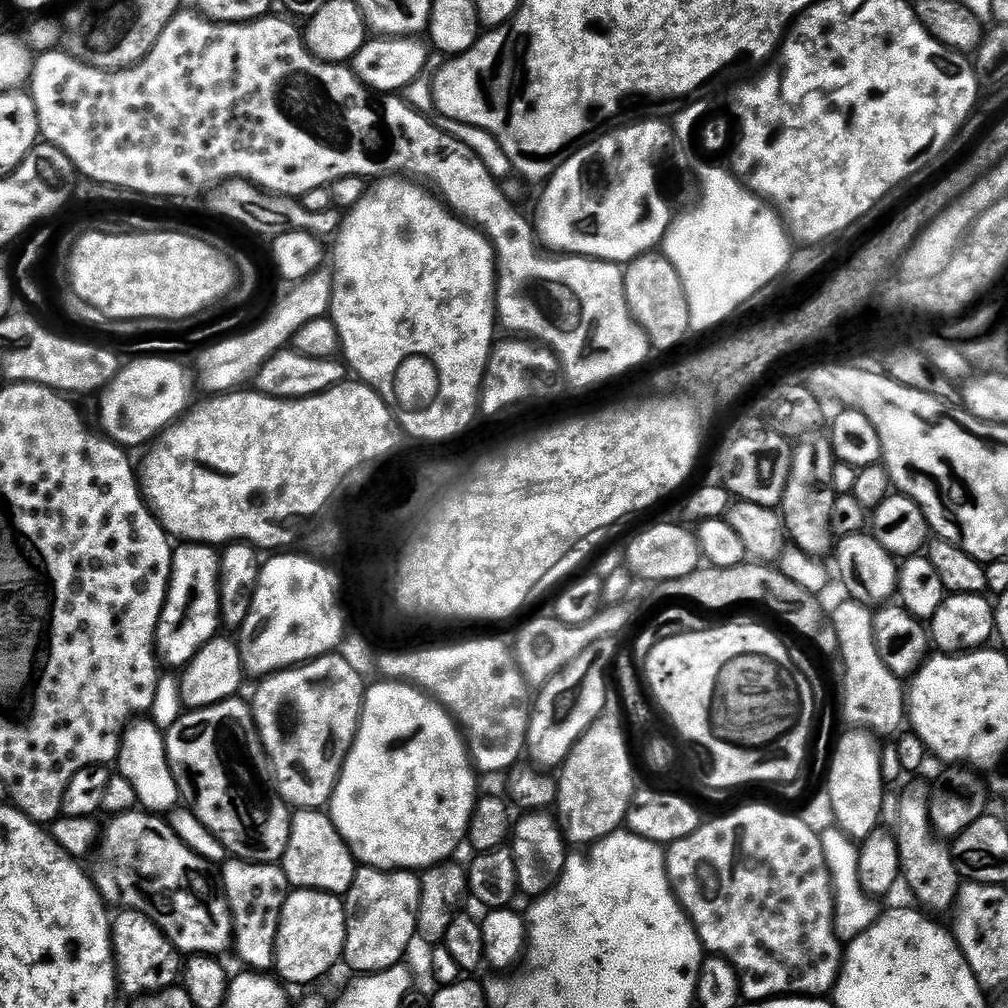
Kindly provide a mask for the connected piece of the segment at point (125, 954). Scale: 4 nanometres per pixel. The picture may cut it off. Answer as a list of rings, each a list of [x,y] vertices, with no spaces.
[[[120,910],[112,920],[112,954],[116,957],[118,988],[131,998],[155,996],[173,987],[182,976],[182,956],[164,931],[141,912]]]

